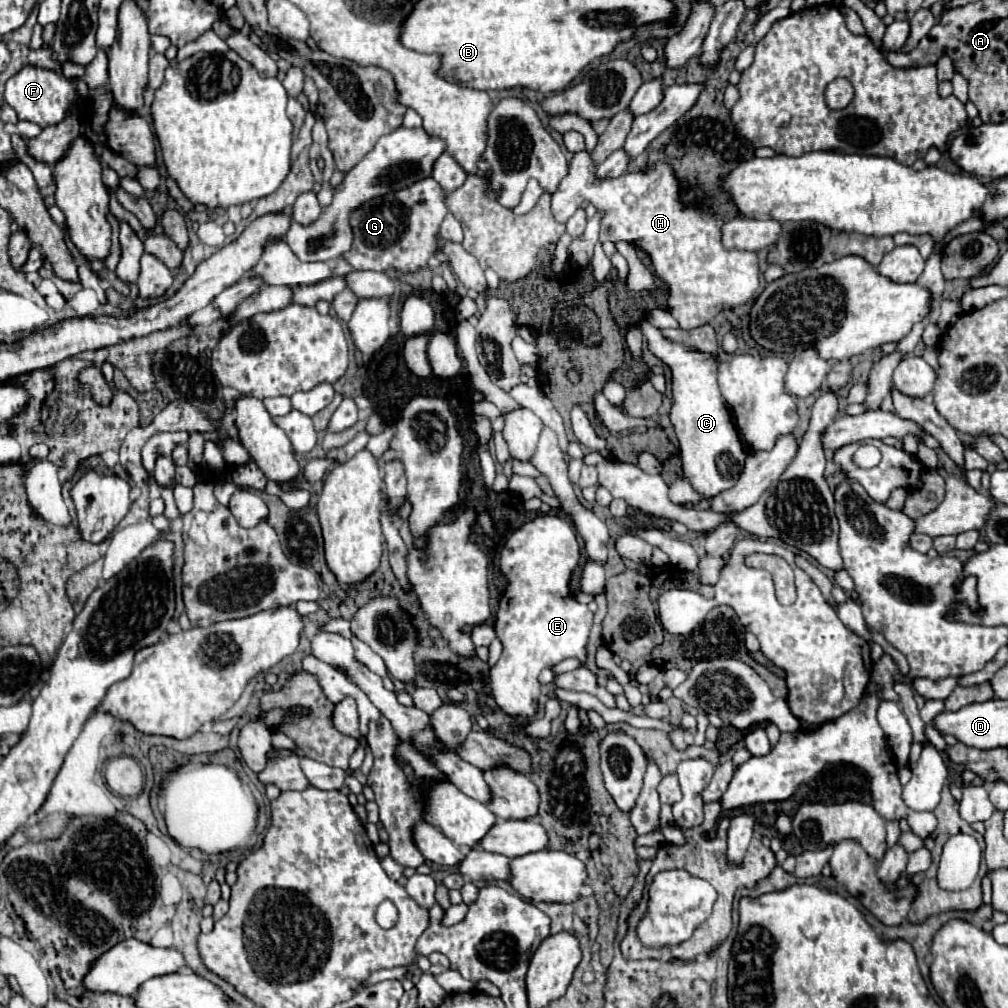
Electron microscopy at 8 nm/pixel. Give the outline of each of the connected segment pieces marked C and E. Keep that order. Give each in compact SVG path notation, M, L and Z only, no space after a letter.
M644 329L644 337L648 339L650 351L662 359L672 369L672 393L674 405L670 411L670 419L676 429L676 437L680 441L680 457L686 481L694 487L694 491L706 499L716 497L722 489L732 489L742 473L742 465L746 459L746 443L742 441L728 405L718 391L716 383L716 355L702 353L694 347L674 343L658 329Z
M540 515L534 521L526 523L506 539L500 551L500 569L508 579L508 587L500 599L500 609L496 615L496 635L502 641L504 651L498 663L490 669L490 689L496 705L512 719L532 719L538 713L538 673L544 667L552 667L568 657L586 663L586 645L594 615L586 605L576 603L568 587L572 569L578 565L578 559L580 547L574 527L558 515Z

